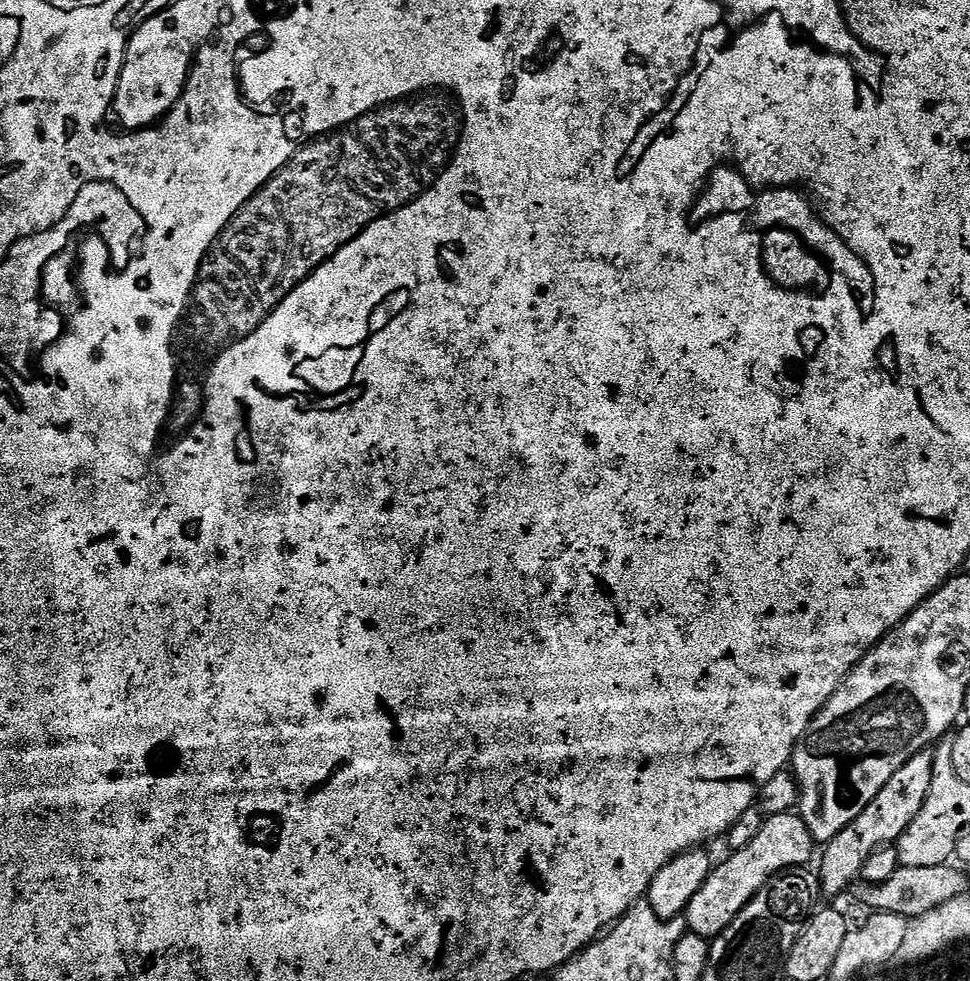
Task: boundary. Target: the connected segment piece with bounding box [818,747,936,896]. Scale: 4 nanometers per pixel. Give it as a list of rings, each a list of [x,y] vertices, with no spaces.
[[[931,747],[924,748],[910,757],[898,770],[898,774],[894,774],[894,778],[890,778],[890,782],[886,782],[886,786],[882,786],[878,794],[874,794],[874,802],[870,802],[866,810],[862,810],[862,814],[858,814],[858,818],[854,818],[854,822],[846,826],[846,830],[839,832],[829,844],[823,845],[821,852],[824,853],[820,856],[820,880],[818,876],[819,891],[821,888],[828,896],[842,895],[848,886],[850,888],[860,880],[862,866],[866,866],[866,858],[874,850],[900,839],[910,822],[918,818],[918,810],[922,810],[926,802],[926,794],[934,776],[935,757],[936,753]]]

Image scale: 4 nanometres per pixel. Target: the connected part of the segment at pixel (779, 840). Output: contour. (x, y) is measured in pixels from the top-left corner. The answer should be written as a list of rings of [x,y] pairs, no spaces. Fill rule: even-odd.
[[[787,812],[765,819],[762,830],[754,834],[754,838],[745,848],[732,852],[729,860],[724,860],[713,867],[712,872],[706,878],[702,890],[694,894],[694,898],[688,904],[687,918],[688,931],[715,938],[734,922],[734,918],[747,906],[750,898],[762,890],[762,886],[773,876],[783,873],[785,870],[795,870],[807,865],[812,856],[814,841],[806,822],[799,814]]]

